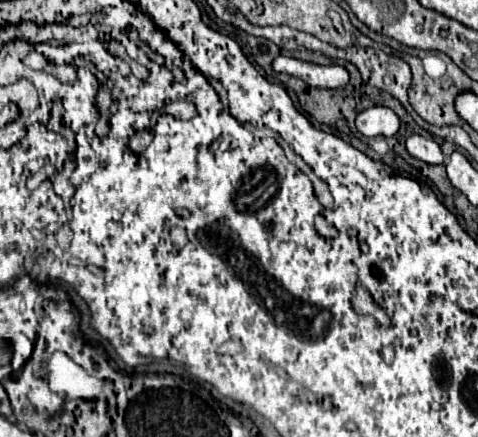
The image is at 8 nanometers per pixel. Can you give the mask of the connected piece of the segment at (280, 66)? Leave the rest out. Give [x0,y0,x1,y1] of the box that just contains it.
[273,56,349,88]

